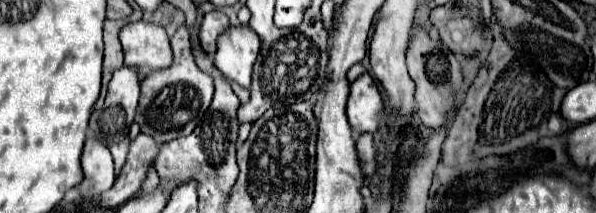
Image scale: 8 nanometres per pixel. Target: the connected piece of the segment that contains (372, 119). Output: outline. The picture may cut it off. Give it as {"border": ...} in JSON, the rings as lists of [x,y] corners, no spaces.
{"border":[[[363,73],[351,83],[347,101],[349,125],[355,133],[375,133],[379,125],[379,111],[383,109],[381,93],[369,73]]]}

